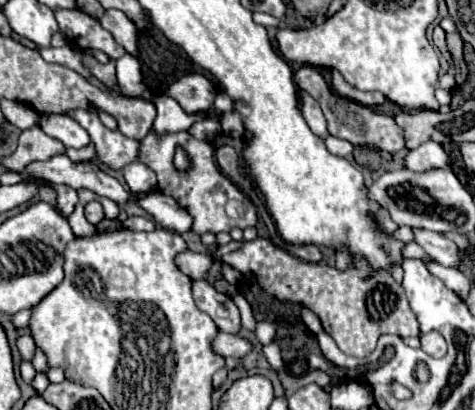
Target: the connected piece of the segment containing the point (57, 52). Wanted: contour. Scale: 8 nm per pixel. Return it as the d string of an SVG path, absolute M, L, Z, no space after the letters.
M64 45L60 49L56 49L56 47L48 47L48 49L40 47L40 55L50 63L60 63L60 65L64 65L68 69L74 69L74 71L82 73L82 76L86 79L92 77L91 72L82 67L82 53L76 51L76 47L72 47L72 45Z

